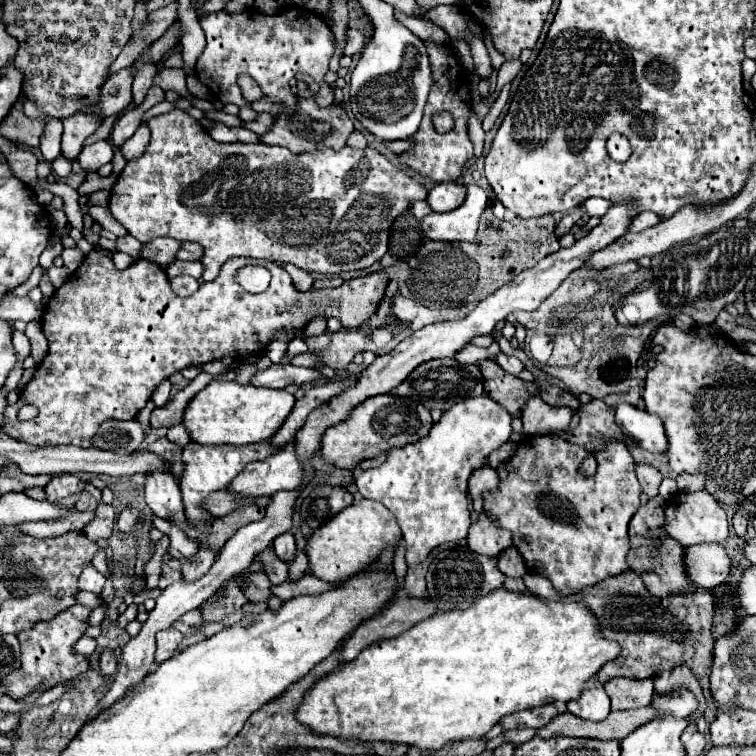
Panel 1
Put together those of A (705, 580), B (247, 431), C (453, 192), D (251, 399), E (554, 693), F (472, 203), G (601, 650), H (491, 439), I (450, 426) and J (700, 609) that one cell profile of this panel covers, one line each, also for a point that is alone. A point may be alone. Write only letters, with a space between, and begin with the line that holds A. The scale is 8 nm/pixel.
A
B D
C
E G
F
H I
J

